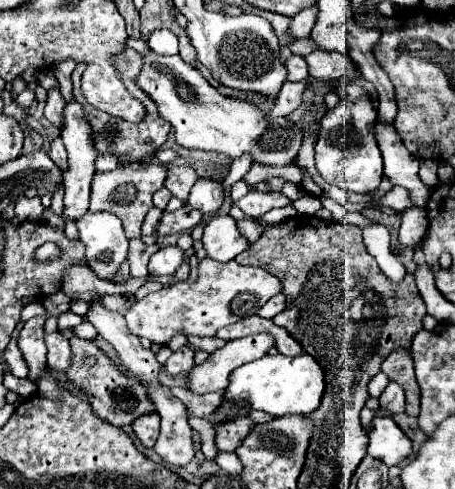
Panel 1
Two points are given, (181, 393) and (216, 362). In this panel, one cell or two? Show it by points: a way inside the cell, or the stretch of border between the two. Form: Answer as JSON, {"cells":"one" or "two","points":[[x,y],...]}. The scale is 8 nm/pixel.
{"cells":"two","points":[[186,387],[193,395],[198,396],[225,390]]}

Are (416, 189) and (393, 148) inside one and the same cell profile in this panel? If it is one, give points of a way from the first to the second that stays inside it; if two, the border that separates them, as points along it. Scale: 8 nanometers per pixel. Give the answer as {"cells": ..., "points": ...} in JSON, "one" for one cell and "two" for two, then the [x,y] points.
{"cells":"one","points":[[402,171]]}

